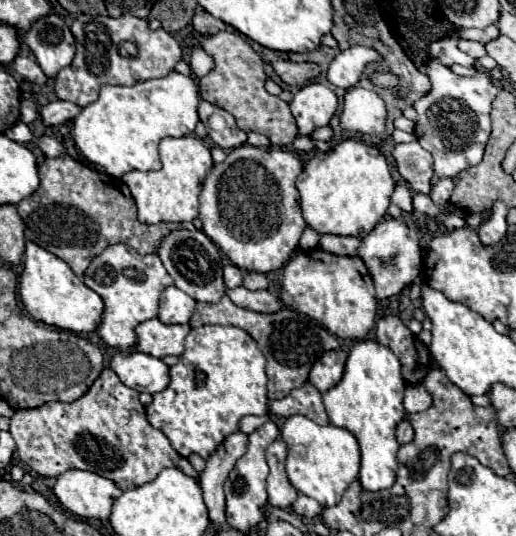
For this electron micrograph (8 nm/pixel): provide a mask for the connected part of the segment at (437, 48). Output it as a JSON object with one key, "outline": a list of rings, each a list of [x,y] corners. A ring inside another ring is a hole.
{"outline":[[[447,36],[447,38],[441,38],[441,40],[433,40],[429,44],[431,58],[435,58],[437,62],[441,62],[443,66],[453,66],[453,64],[473,66],[475,60],[469,54],[463,54],[457,48],[457,42],[459,42],[459,38],[453,38],[453,36]]]}

